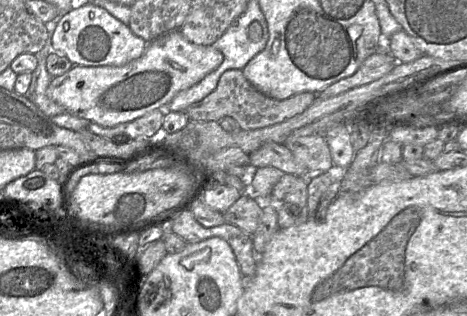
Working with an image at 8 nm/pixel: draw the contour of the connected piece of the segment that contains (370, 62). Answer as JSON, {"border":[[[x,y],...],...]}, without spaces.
{"border":[[[376,52],[366,58],[353,75],[331,84],[320,93],[314,94],[320,98],[330,98],[355,87],[369,84],[388,74],[396,63],[397,61],[390,53]]]}

